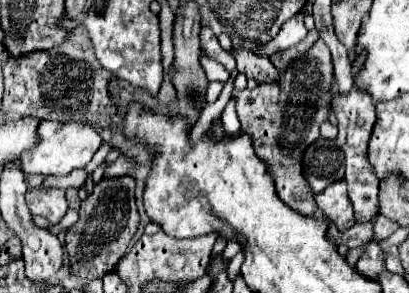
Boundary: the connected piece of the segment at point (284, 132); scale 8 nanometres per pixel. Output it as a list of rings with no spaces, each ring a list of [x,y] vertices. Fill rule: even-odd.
[[[319,38],[313,48],[279,72],[277,82],[263,82],[255,90],[235,90],[237,115],[243,130],[252,136],[259,158],[269,164],[279,198],[305,216],[317,212],[315,196],[303,176],[303,154],[319,138],[319,126],[327,122],[333,100],[333,62],[327,44]]]

